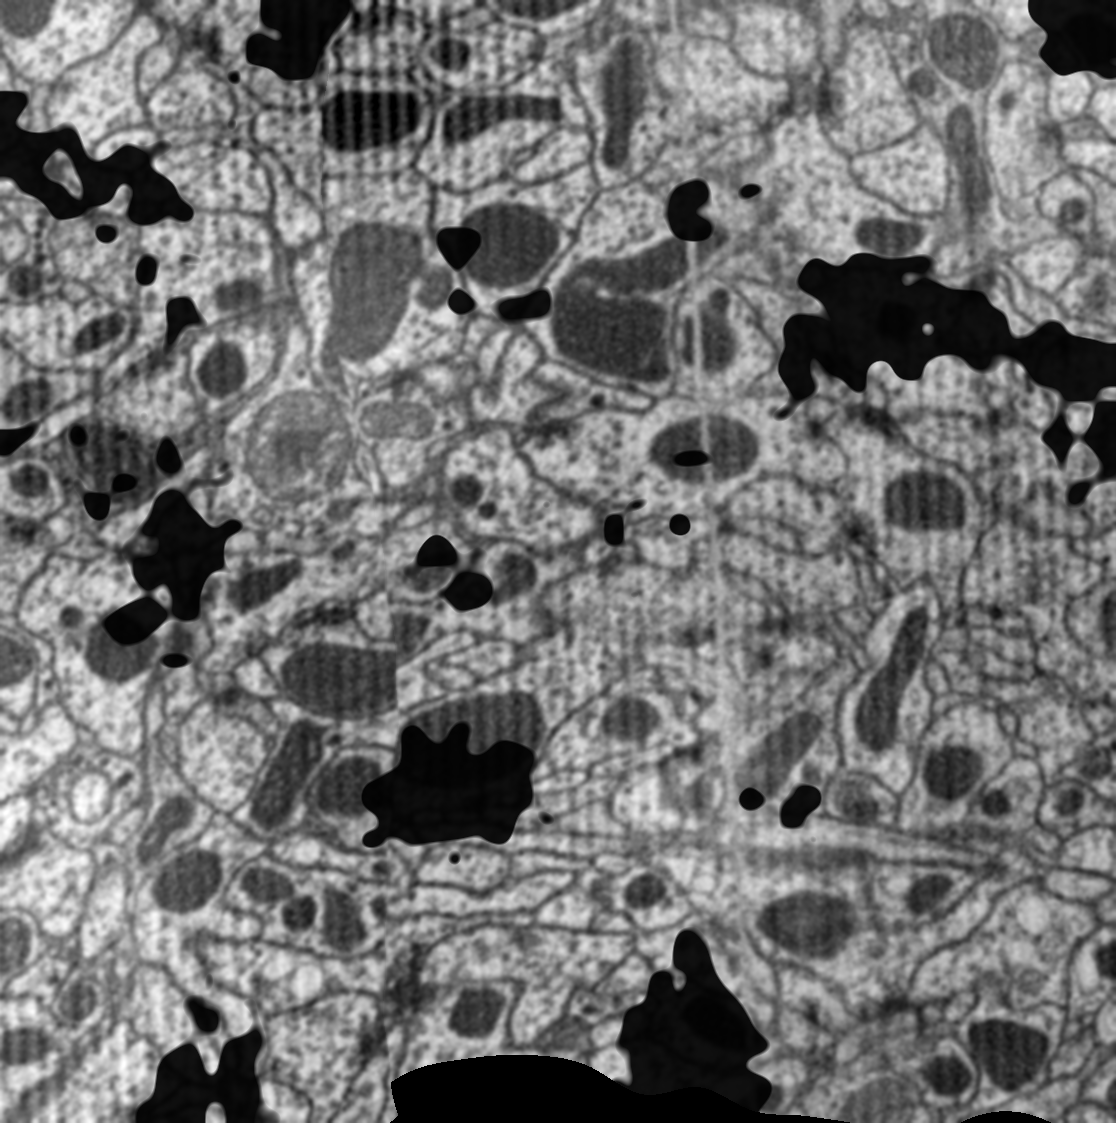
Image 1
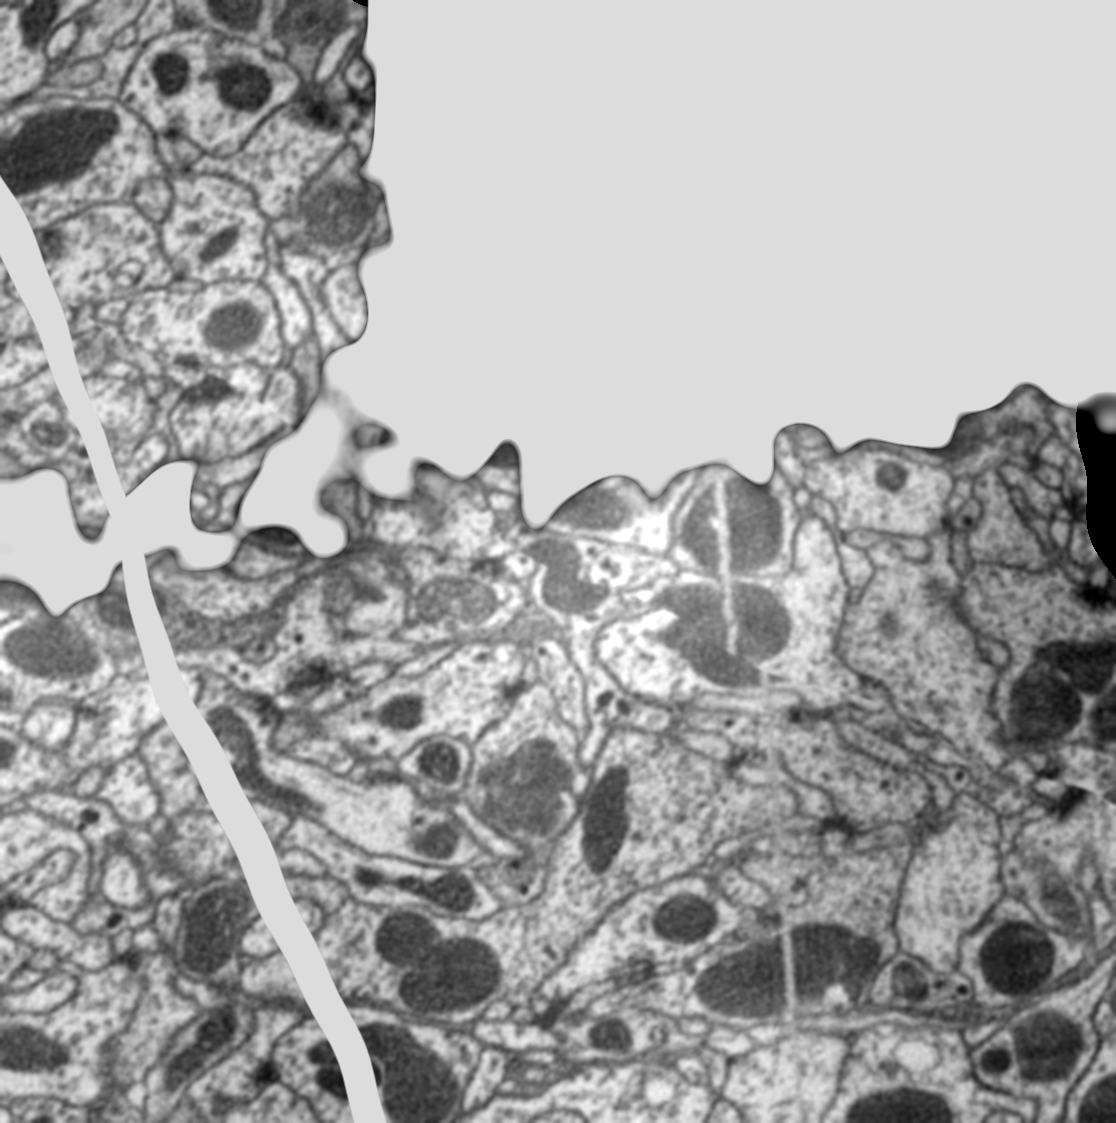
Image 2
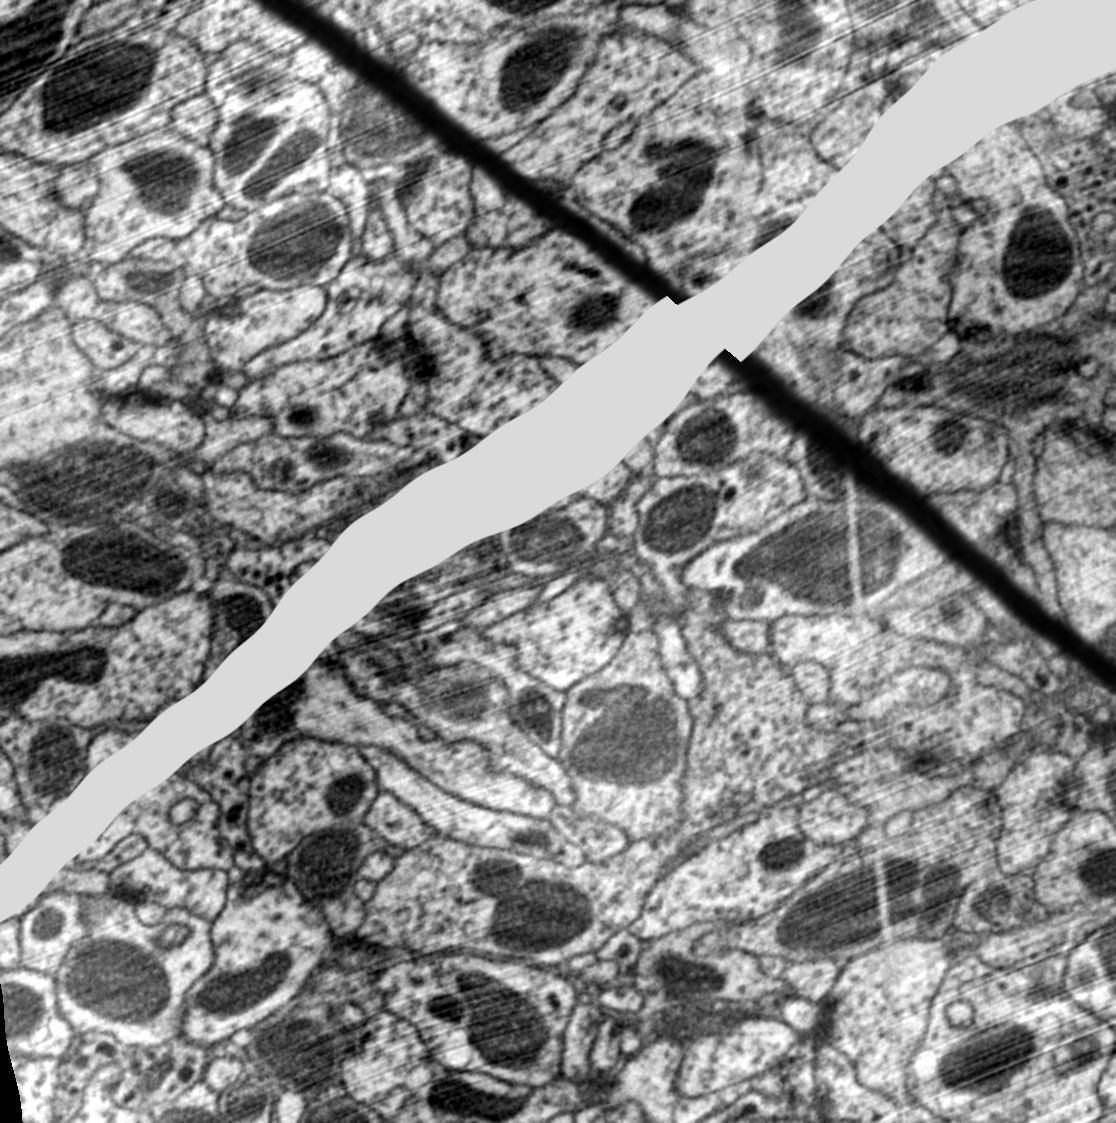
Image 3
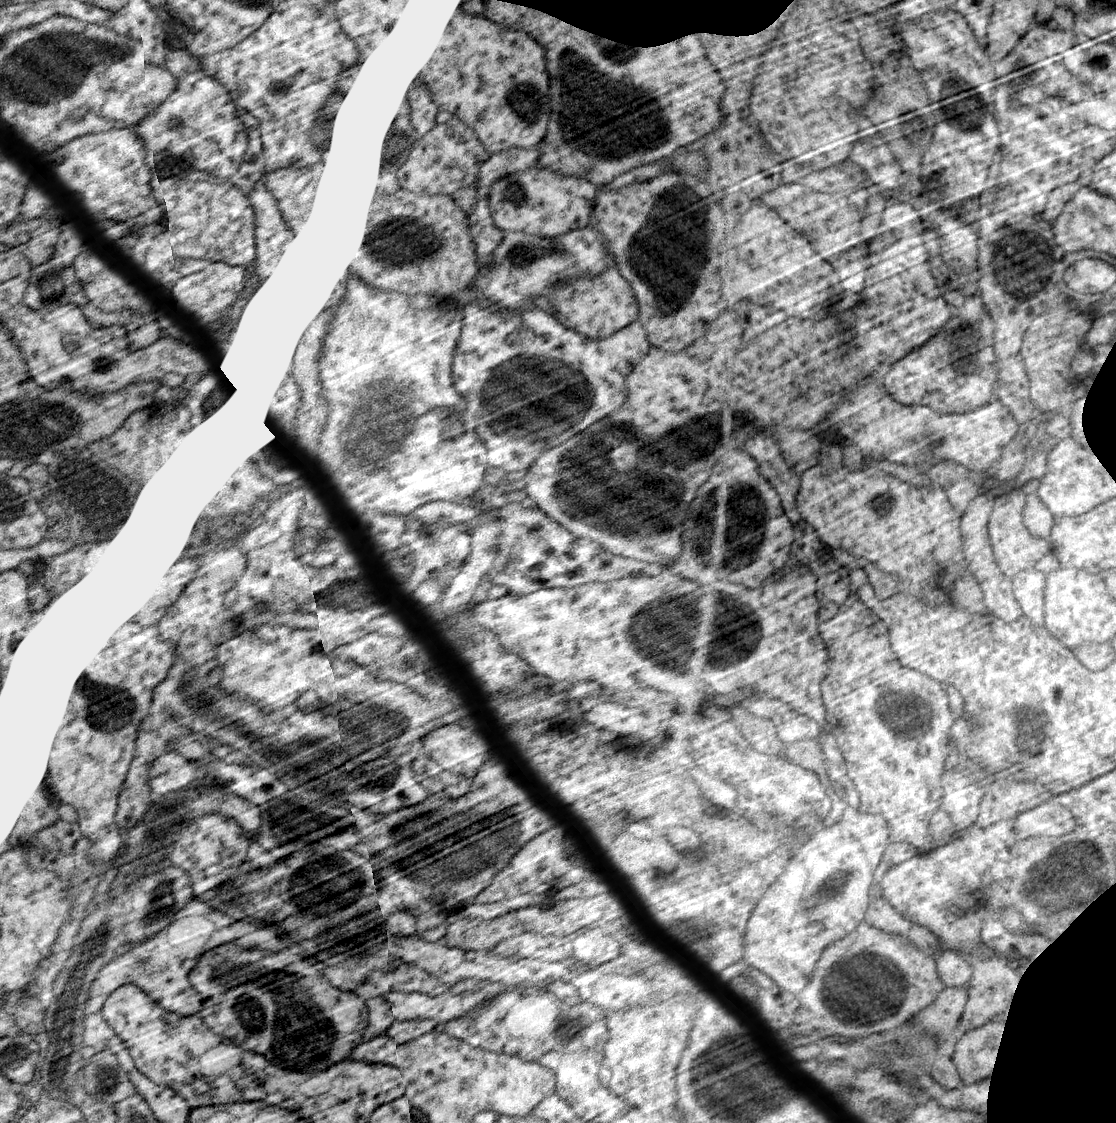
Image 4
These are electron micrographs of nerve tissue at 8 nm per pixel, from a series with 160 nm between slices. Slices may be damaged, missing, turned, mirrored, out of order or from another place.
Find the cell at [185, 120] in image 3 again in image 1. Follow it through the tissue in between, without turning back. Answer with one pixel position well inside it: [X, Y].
[158, 61]

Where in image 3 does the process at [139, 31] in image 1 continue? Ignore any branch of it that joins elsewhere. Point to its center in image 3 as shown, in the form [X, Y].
[156, 185]

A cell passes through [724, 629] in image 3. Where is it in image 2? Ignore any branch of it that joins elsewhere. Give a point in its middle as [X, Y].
[579, 589]

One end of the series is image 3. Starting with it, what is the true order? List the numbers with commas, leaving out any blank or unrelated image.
3, 2, 4, 1

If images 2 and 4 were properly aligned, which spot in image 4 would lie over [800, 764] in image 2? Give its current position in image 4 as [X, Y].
[706, 756]

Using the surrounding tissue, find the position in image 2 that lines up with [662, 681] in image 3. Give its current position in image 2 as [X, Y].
[573, 735]

